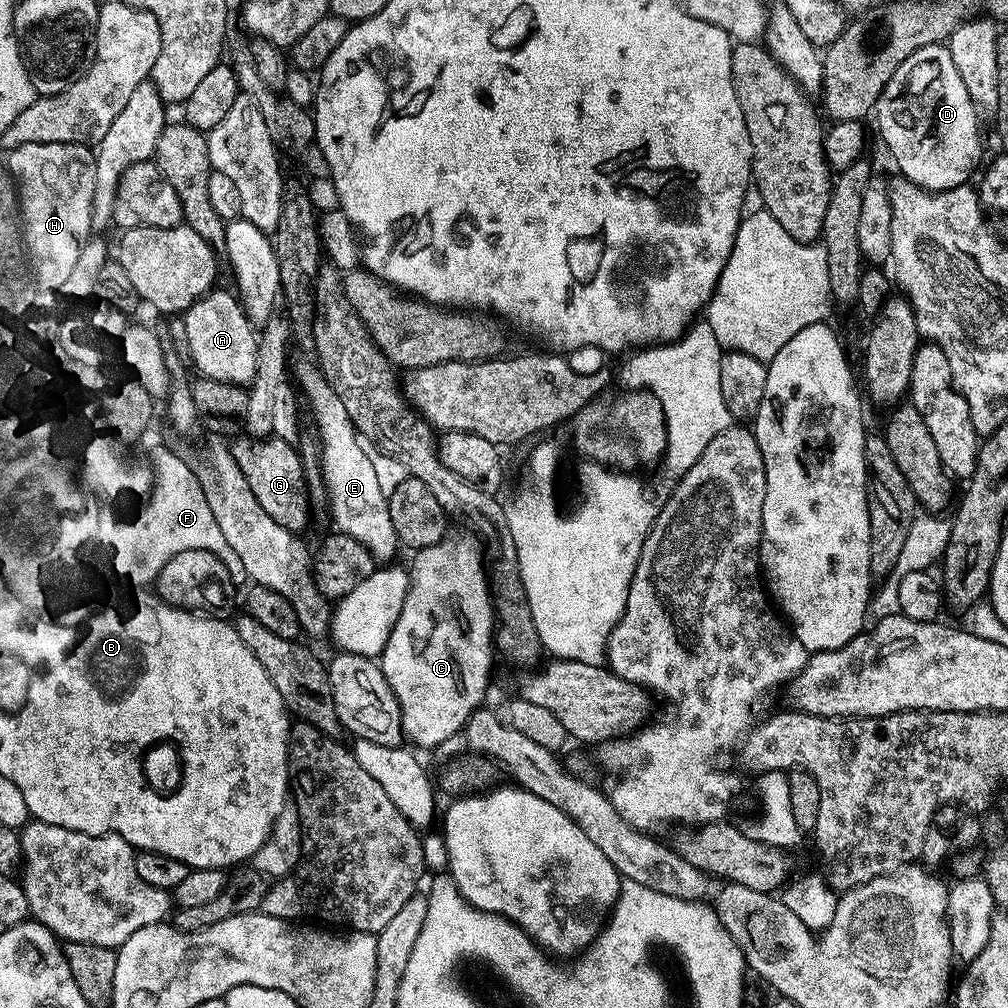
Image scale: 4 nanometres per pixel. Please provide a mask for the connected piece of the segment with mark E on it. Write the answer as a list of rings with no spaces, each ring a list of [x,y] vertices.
[[[300,360],[295,362],[294,364],[294,380],[300,383],[299,391],[302,393],[304,391],[304,396],[308,399],[308,404],[312,407],[312,416],[316,419],[316,425],[314,425],[314,431],[317,436],[320,438],[320,465],[322,466],[322,470],[324,471],[324,485],[328,487],[328,502],[330,505],[330,513],[332,512],[332,520],[337,529],[339,531],[345,532],[346,534],[350,534],[350,538],[358,538],[358,542],[362,542],[362,546],[366,546],[366,550],[370,550],[370,554],[376,561],[378,562],[392,562],[397,558],[396,556],[396,548],[398,549],[398,541],[396,538],[396,531],[394,530],[394,522],[390,522],[390,510],[388,509],[388,497],[384,496],[381,491],[381,487],[378,486],[377,475],[374,474],[373,463],[370,462],[370,459],[366,458],[366,453],[358,446],[358,438],[360,437],[360,432],[357,431],[357,428],[354,422],[351,421],[350,415],[346,412],[346,406],[343,405],[342,399],[338,398],[338,394],[334,392],[331,388],[330,382],[327,381],[324,373],[321,372],[321,369],[317,367],[315,363],[311,360]]]

